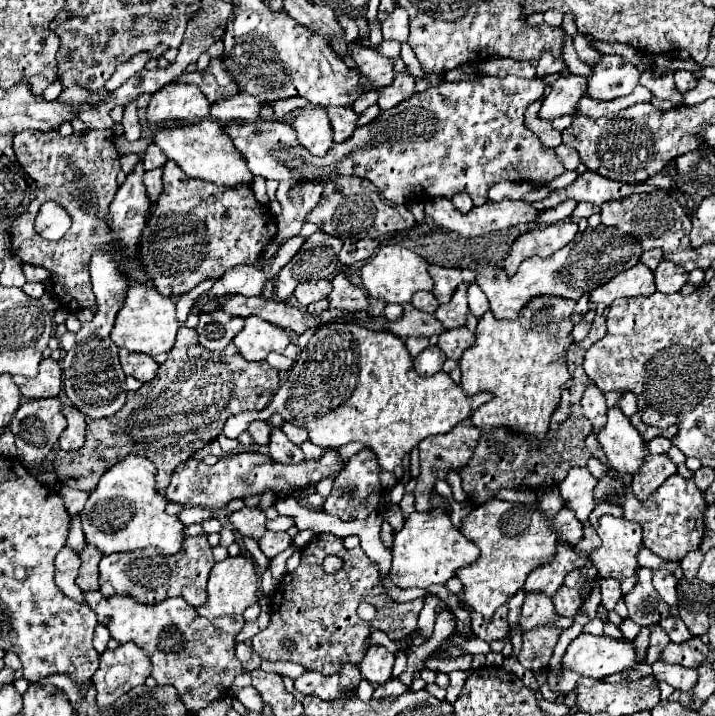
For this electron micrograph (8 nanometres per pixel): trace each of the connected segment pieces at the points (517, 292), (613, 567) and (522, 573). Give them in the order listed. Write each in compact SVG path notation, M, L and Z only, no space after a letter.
M602 223L598 227L588 225L584 231L578 231L576 239L570 241L570 245L558 249L552 257L526 259L514 277L508 277L504 269L484 267L476 273L476 283L488 297L494 317L514 319L522 311L522 305L540 295L554 295L578 301L582 295L590 293L598 285L604 285L606 277L616 277L618 273L632 269L640 261L642 253L642 245L638 245L636 237L630 237L620 229L606 227Z
M600 517L598 535L602 547L590 555L600 577L626 579L634 577L638 569L638 551L642 547L642 525L626 521L624 517Z
M490 499L476 507L462 521L460 531L466 539L480 547L480 559L456 573L456 577L464 583L460 597L470 611L482 613L486 621L490 621L494 611L524 587L530 571L554 559L558 545L558 537L546 525L546 517L542 513L524 503L512 503L504 499Z

